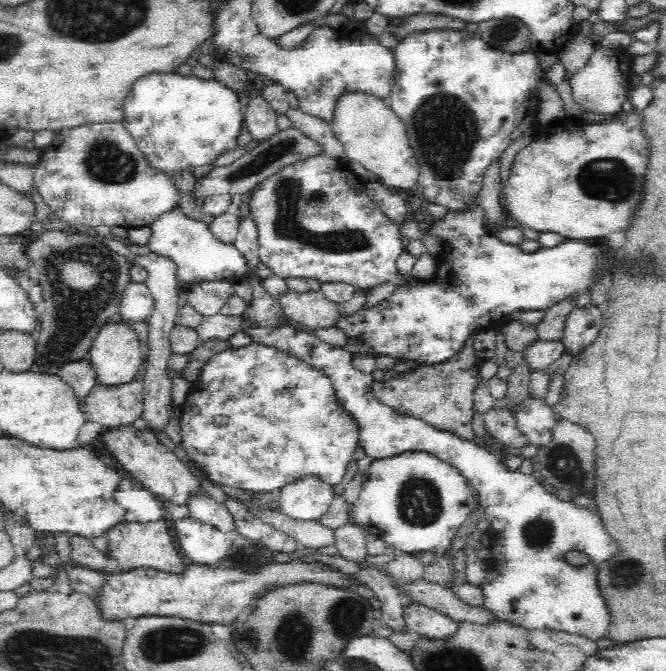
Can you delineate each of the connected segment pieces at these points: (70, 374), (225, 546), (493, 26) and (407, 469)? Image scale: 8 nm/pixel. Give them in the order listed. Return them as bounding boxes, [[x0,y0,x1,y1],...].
[[57,359,95,400],[174,518,234,566],[478,17,533,53],[349,451,479,557]]

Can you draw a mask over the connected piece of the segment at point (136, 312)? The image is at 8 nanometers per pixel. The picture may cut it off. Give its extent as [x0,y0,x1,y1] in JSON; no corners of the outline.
[118,282,153,323]

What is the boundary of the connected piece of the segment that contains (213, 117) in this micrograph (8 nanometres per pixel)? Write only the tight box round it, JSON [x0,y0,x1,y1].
[123,74,243,178]

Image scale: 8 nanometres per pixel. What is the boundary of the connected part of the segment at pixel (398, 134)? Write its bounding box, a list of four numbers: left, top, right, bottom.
[332,90,419,190]

